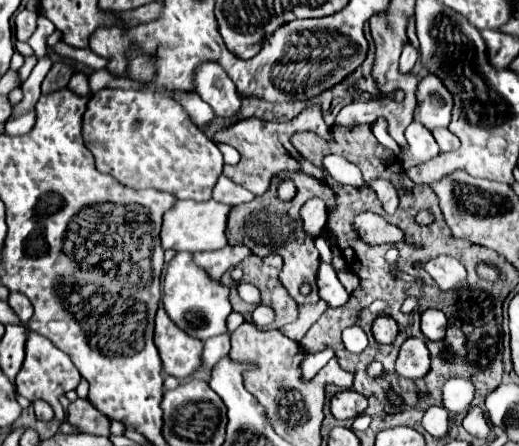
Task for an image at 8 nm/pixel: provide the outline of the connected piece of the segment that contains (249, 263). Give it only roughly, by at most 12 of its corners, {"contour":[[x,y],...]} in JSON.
{"contour":[[248,255],[242,281],[258,287],[276,311],[274,329],[298,317],[296,301],[278,279],[282,259]]}

